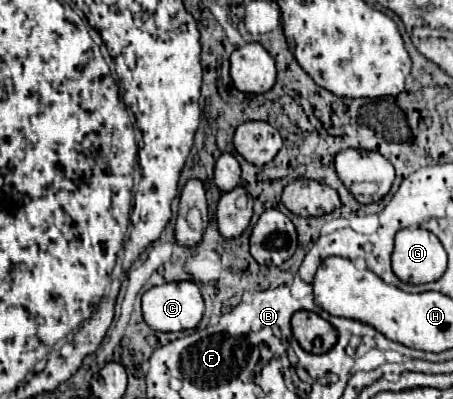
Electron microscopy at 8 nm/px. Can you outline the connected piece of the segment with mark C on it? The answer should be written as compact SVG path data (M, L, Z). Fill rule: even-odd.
M194 281L166 283L142 295L142 313L154 331L196 329L204 313L204 301Z

